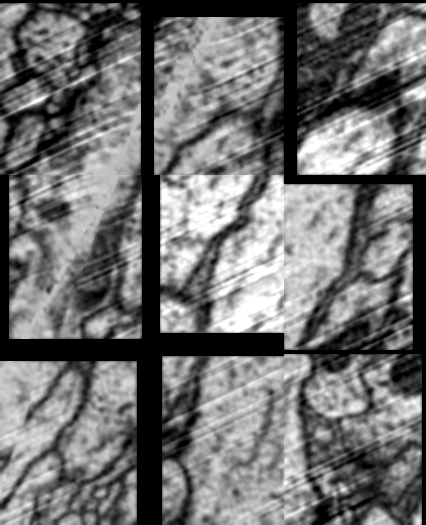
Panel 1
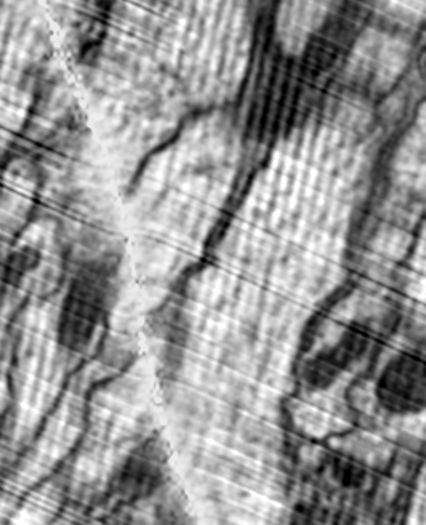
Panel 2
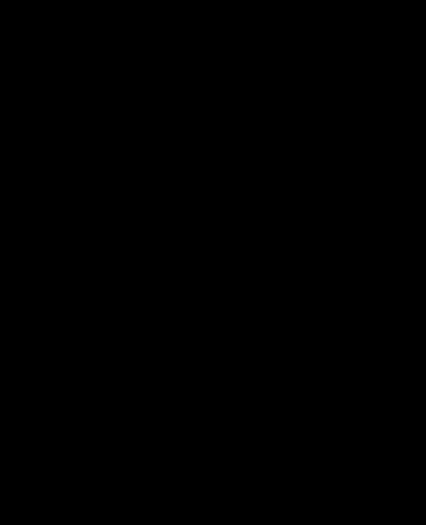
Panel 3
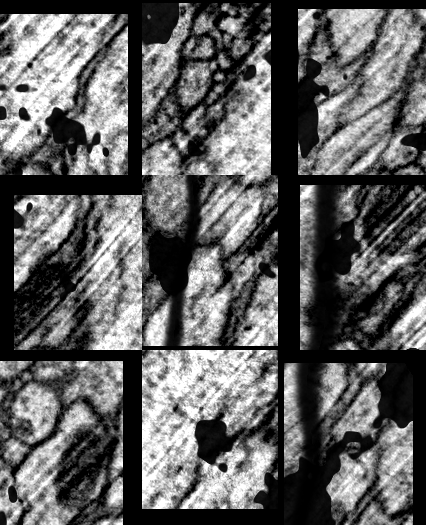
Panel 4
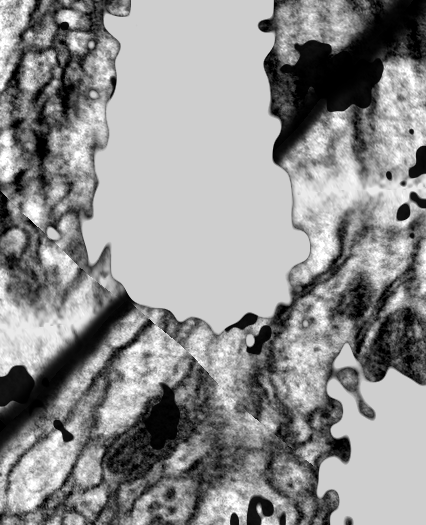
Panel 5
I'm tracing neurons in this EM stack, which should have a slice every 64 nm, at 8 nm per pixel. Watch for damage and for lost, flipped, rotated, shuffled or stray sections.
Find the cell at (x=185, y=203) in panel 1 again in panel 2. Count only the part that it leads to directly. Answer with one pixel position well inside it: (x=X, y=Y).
(x=161, y=230)

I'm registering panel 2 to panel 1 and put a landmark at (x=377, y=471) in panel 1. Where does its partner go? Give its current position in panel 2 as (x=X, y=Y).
(x=362, y=489)

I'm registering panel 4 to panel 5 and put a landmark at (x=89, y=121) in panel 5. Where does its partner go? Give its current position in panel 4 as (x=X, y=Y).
(x=248, y=124)

